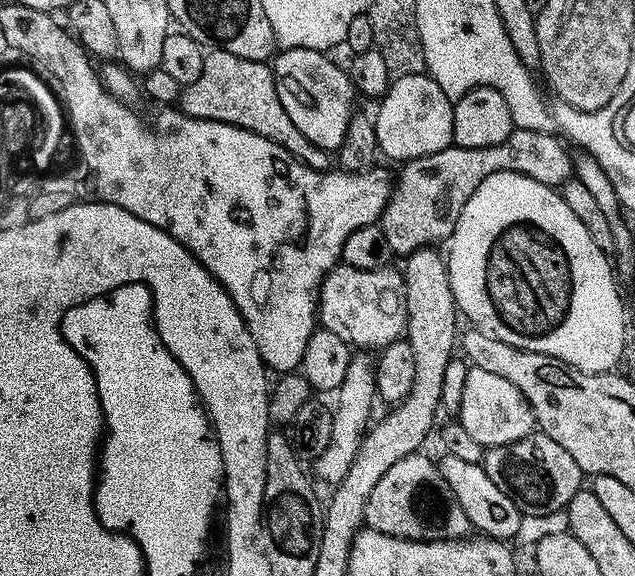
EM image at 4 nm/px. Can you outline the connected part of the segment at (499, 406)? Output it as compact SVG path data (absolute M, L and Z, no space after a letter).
M475 367L470 368L468 379L464 382L464 396L460 398L460 410L456 420L464 426L464 430L468 430L468 434L472 434L472 438L476 438L476 442L482 444L483 449L504 448L508 444L514 444L525 436L531 435L536 428L532 406L520 394L520 390L516 390L512 382L507 382L488 370Z

